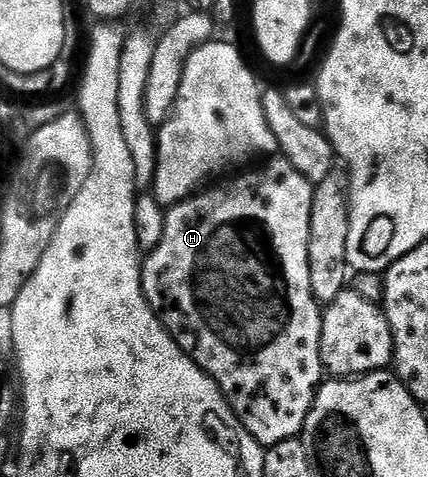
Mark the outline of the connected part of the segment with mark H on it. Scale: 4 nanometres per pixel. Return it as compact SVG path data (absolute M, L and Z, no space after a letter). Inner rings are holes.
M274 156L262 165L265 165L262 169L250 168L248 171L238 172L236 174L238 177L234 181L222 180L217 183L222 183L222 185L214 184L209 187L214 187L214 189L206 188L177 205L168 206L163 223L163 239L159 239L157 246L144 254L141 262L141 286L151 311L161 320L162 327L173 336L177 346L217 384L219 391L223 391L231 411L237 416L241 426L262 447L268 447L275 443L300 438L301 429L304 427L313 401L317 397L318 388L323 381L321 363L321 315L323 309L317 304L311 291L311 271L307 259L307 247L311 235L311 199L315 185L300 174L285 156Z

